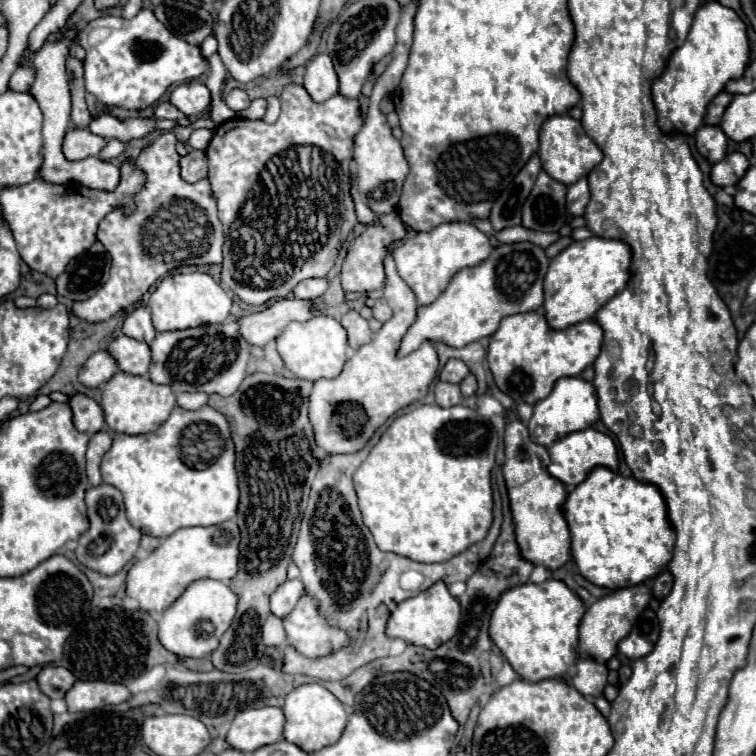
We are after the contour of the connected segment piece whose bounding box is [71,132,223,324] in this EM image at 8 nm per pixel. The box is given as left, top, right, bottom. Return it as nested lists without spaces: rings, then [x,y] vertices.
[[[161,132],[151,148],[139,154],[135,166],[145,174],[145,188],[133,196],[135,210],[125,214],[123,208],[113,208],[97,226],[97,240],[111,254],[111,274],[95,296],[73,304],[71,312],[77,318],[93,324],[105,322],[119,310],[139,302],[169,270],[187,264],[221,264],[223,230],[209,180],[189,184],[181,178],[175,144],[173,132]]]

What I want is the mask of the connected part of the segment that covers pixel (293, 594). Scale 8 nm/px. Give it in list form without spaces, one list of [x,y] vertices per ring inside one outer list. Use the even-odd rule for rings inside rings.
[[[299,578],[285,580],[275,588],[271,596],[271,612],[279,618],[285,618],[295,608],[301,594],[303,594],[303,584]]]

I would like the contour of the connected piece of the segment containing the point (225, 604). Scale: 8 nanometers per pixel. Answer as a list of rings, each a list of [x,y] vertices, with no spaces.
[[[209,578],[195,580],[163,612],[163,618],[159,620],[159,640],[169,652],[181,658],[209,656],[217,648],[223,632],[233,622],[235,610],[237,610],[237,596],[227,584],[219,580],[209,580]]]

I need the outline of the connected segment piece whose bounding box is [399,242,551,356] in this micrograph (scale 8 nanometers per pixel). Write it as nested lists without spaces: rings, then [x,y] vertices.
[[[533,242],[495,246],[487,260],[457,272],[449,288],[433,304],[421,306],[417,310],[415,324],[407,330],[407,334],[401,340],[399,356],[407,356],[423,340],[443,340],[453,348],[463,348],[465,344],[491,336],[497,330],[501,318],[541,308],[543,278],[549,268],[549,262],[551,260],[547,258],[545,248]]]

